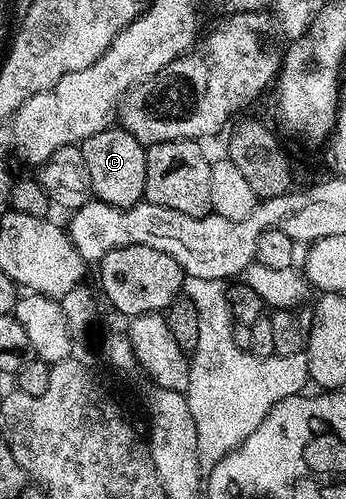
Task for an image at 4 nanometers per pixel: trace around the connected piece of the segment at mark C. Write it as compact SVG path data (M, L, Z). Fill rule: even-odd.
M107 129L82 146L85 167L89 171L91 191L96 202L115 211L134 208L144 200L147 191L148 150L126 130Z

